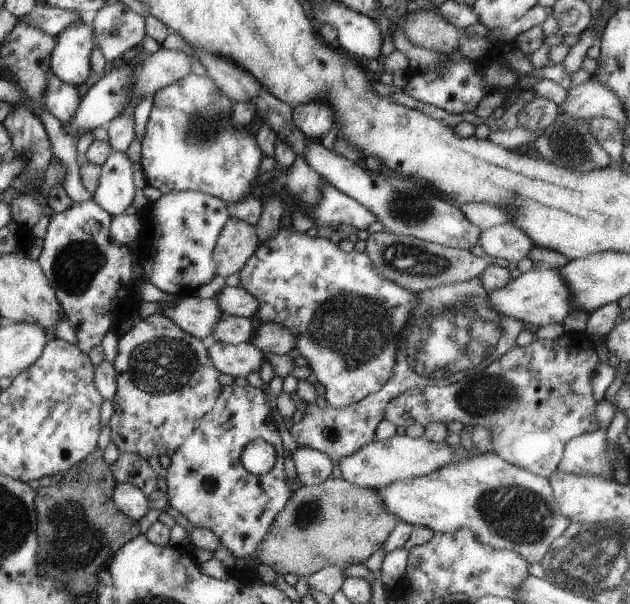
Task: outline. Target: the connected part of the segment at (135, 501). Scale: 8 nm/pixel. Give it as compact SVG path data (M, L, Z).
M117 482L111 495L116 507L130 519L139 521L151 509L144 492L131 483Z

